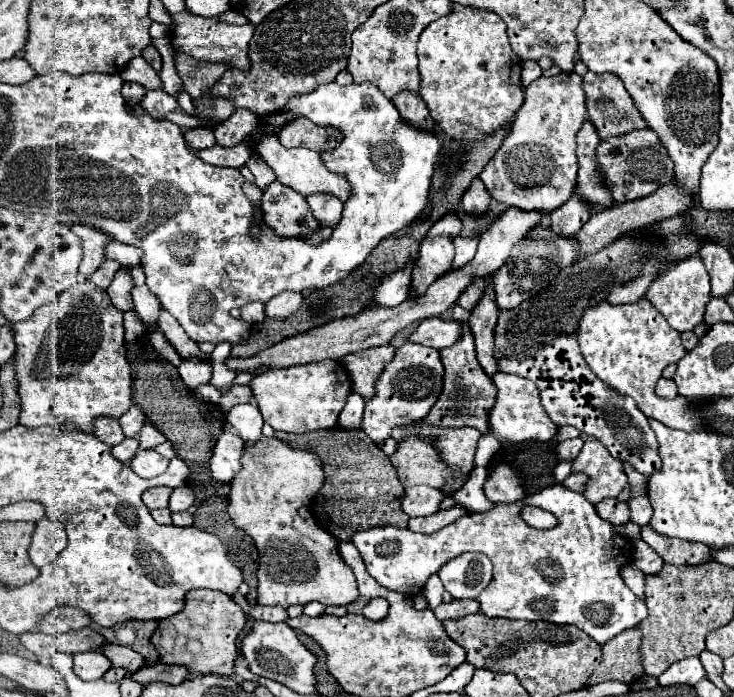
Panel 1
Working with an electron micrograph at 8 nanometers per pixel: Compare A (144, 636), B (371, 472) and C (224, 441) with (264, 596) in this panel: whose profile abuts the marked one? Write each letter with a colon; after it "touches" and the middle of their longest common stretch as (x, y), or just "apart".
A: apart
B: touches (313, 452)
C: touches (241, 464)

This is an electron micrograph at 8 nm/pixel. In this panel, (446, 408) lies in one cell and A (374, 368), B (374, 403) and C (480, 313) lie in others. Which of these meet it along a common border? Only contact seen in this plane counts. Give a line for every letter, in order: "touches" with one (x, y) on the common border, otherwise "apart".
A: apart
B: touches (441, 386)
C: touches (475, 350)

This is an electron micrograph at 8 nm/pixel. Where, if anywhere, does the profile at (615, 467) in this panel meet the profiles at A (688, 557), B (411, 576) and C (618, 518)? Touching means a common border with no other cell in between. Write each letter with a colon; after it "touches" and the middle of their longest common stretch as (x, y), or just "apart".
A: apart
B: touches (587, 499)
C: touches (606, 498)

